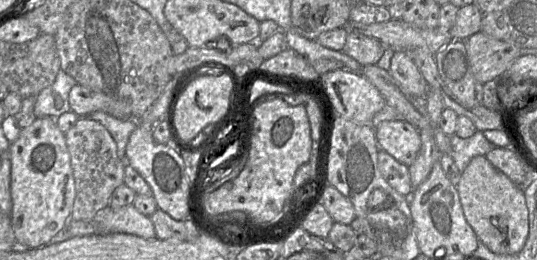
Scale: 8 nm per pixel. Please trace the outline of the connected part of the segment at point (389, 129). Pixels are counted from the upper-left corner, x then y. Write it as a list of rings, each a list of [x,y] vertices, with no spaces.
[[[388,120],[375,127],[379,149],[385,150],[397,161],[410,166],[421,148],[419,130],[406,120]]]

